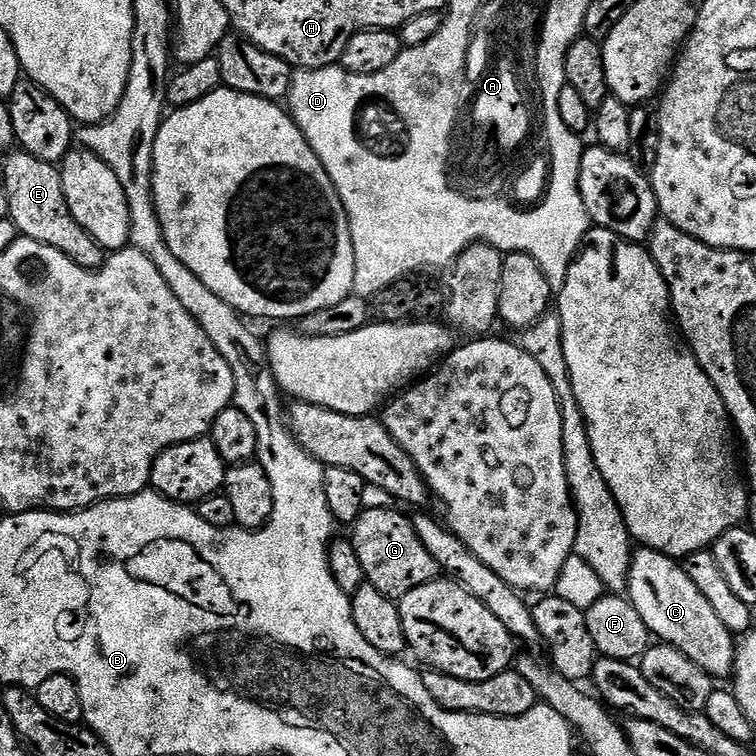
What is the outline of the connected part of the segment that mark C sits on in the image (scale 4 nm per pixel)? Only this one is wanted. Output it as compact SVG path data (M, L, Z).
M637 547L632 553L626 596L631 600L634 610L642 614L642 622L646 622L649 633L657 641L677 648L686 654L686 658L690 658L690 662L694 662L694 666L713 678L731 677L736 657L734 633L722 626L710 602L706 602L698 586L690 582L683 563L653 548Z

